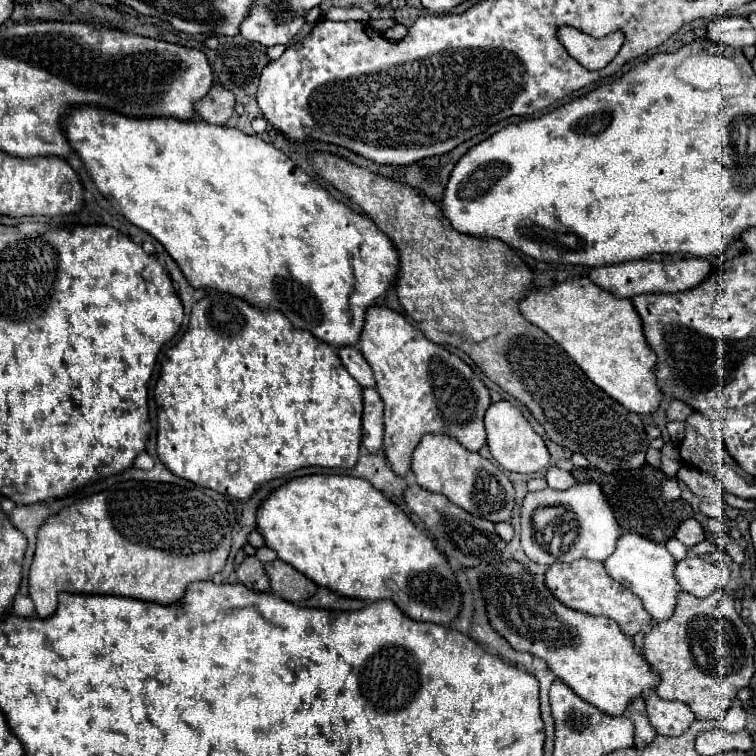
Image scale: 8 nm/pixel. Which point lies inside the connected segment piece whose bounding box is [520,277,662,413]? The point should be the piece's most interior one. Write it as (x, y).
(603, 334)

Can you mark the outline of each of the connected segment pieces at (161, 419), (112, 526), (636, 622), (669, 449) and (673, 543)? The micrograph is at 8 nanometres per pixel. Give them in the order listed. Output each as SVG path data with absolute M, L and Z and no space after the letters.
M210 291L204 299L200 299L192 307L190 323L184 337L168 351L168 361L162 363L162 375L156 383L156 405L158 405L158 457L160 461L178 477L188 479L200 487L214 489L222 495L228 495L238 501L248 501L254 491L266 485L272 479L284 477L302 467L328 467L328 469L352 469L358 461L360 445L362 445L362 387L354 377L344 369L336 349L324 341L312 337L312 333L292 327L292 323L280 313L272 309L256 309L250 303L230 295Z
M126 481L110 491L76 501L40 527L28 591L40 619L48 619L56 611L58 595L62 591L122 595L160 605L178 603L190 583L212 579L224 569L232 549L230 533L232 531L224 513L218 509L214 499L202 493L200 487Z
M580 559L574 563L552 563L544 575L544 585L552 591L552 595L558 601L562 601L566 607L574 611L614 619L628 637L636 635L638 631L646 629L652 623L652 617L642 607L642 601L628 587L624 589L624 585L608 577L602 563L588 561L588 559Z
M666 443L662 449L662 471L666 475L676 475L676 471L682 467L682 459L680 459L680 451L676 443Z
M672 537L668 543L666 543L666 547L668 547L668 551L680 561L680 559L684 559L686 555L688 555L688 547L686 545L682 545L676 537Z

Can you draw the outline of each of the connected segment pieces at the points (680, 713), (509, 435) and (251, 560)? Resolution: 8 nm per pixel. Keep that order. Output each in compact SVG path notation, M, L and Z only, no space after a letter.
M656 693L646 699L650 723L660 735L682 735L696 719L692 709L682 701L664 701Z
M510 401L492 403L490 409L486 411L484 423L486 423L486 431L488 431L490 453L506 471L538 473L548 465L550 453L546 449L544 439L532 429L532 425L526 421L522 411L518 407L514 407Z
M246 557L242 565L236 569L236 577L242 585L246 585L252 591L268 591L270 589L270 579L264 571L264 565L256 557Z

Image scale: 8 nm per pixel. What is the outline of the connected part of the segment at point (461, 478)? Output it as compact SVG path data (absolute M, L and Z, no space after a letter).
M426 435L412 455L412 473L420 487L446 495L470 515L492 523L510 521L514 515L514 485L500 467L456 443L450 435Z

